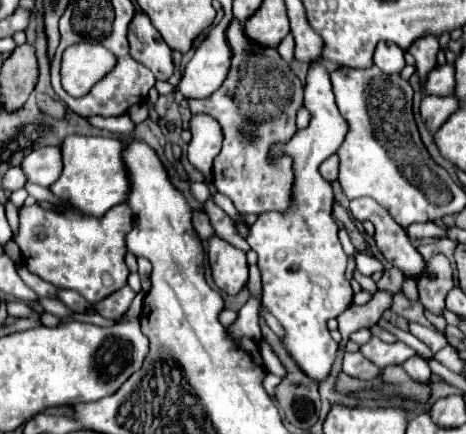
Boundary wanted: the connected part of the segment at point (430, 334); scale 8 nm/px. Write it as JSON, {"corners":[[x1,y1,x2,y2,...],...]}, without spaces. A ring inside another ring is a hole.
{"corners":[[415,322,409,324,409,332,411,332,413,336,417,336,419,340,423,340,433,352,441,350,441,348,447,344,447,338,445,338,443,332,437,332,437,330,433,330,433,328,419,326,419,324,415,324]]}

